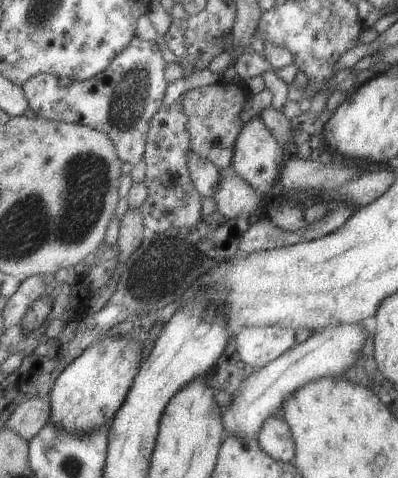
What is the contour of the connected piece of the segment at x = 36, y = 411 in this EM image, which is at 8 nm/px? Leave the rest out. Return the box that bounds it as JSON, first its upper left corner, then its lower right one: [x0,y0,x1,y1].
[5,396,49,441]

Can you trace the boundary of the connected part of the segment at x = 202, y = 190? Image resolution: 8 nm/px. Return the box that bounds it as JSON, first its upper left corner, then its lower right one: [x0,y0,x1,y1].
[187,151,220,198]

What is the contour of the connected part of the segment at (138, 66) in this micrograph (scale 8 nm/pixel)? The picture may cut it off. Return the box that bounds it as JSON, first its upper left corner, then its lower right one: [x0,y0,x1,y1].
[23,36,164,165]

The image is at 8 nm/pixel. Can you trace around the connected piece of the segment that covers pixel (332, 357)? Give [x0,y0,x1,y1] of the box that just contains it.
[219,323,364,438]

